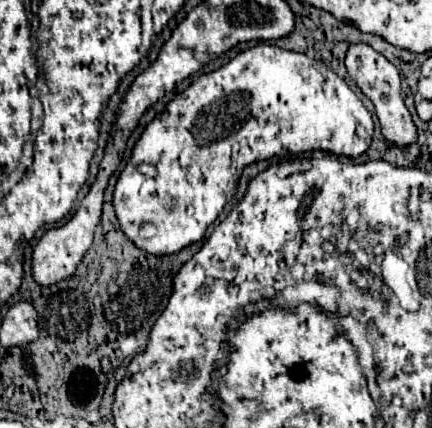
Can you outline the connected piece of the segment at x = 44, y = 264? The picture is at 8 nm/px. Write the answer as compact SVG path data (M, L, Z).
M100 166L100 172L98 172L98 178L94 180L94 184L90 186L90 192L88 196L80 202L76 214L60 228L52 228L48 230L40 240L38 244L34 246L32 250L32 278L36 284L40 286L50 286L50 284L56 284L68 276L74 274L74 268L78 266L78 262L82 260L84 252L90 248L92 244L92 238L94 238L94 230L100 222L100 214L102 214L102 202L104 202L104 188L108 184L108 172L102 172L104 168Z

